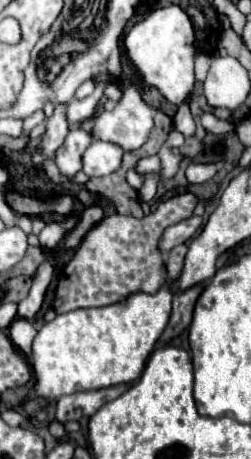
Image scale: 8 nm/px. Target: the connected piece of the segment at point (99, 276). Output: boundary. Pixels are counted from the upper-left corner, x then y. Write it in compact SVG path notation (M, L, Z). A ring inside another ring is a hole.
M179 194L159 204L155 212L137 220L133 216L113 214L103 218L79 244L75 256L65 266L55 292L55 312L71 312L89 306L107 306L127 298L131 292L157 292L167 278L163 256L157 248L159 236L171 224L177 224L193 214L197 198L193 194Z

